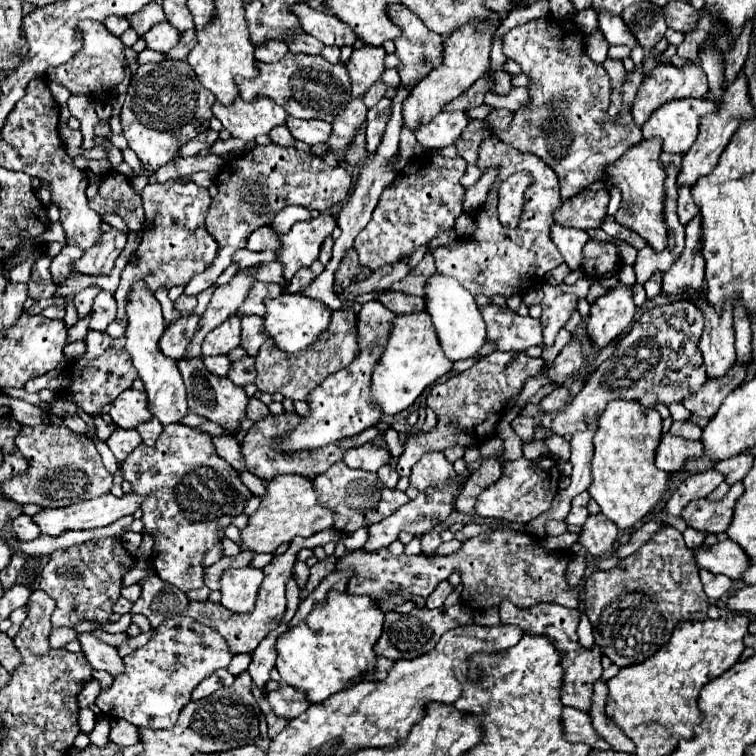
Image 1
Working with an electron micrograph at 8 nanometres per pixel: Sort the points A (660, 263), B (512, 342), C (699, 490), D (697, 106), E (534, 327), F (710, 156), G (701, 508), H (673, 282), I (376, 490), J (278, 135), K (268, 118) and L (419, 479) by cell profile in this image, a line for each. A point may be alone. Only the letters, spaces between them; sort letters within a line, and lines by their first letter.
A
B E
C
D
F
G
H
I
J
K
L

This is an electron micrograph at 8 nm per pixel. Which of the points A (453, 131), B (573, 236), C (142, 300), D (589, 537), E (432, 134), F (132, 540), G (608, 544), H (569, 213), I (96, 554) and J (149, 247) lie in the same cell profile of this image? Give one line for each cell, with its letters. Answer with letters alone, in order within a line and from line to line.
A E
B
C
D G
F
H
I
J

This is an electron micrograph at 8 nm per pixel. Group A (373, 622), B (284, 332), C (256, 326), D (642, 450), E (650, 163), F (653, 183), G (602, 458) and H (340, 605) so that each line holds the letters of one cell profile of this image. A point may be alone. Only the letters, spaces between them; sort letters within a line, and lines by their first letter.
A H
B
C
D G
E F

